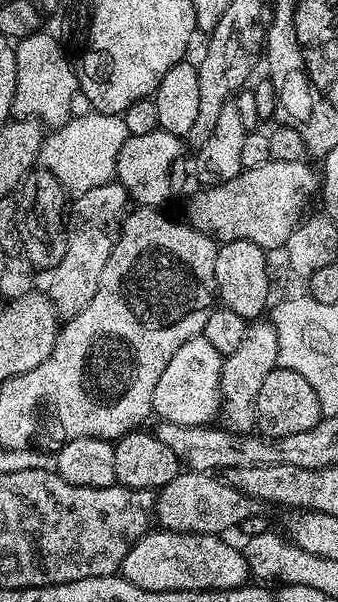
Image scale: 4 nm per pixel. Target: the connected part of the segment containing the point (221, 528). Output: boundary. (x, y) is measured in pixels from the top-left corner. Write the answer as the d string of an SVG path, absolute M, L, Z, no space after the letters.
M179 471L172 483L157 490L154 517L163 530L171 533L217 533L229 534L229 529L253 522L254 516L264 509L263 502L244 495L221 476L213 473Z

